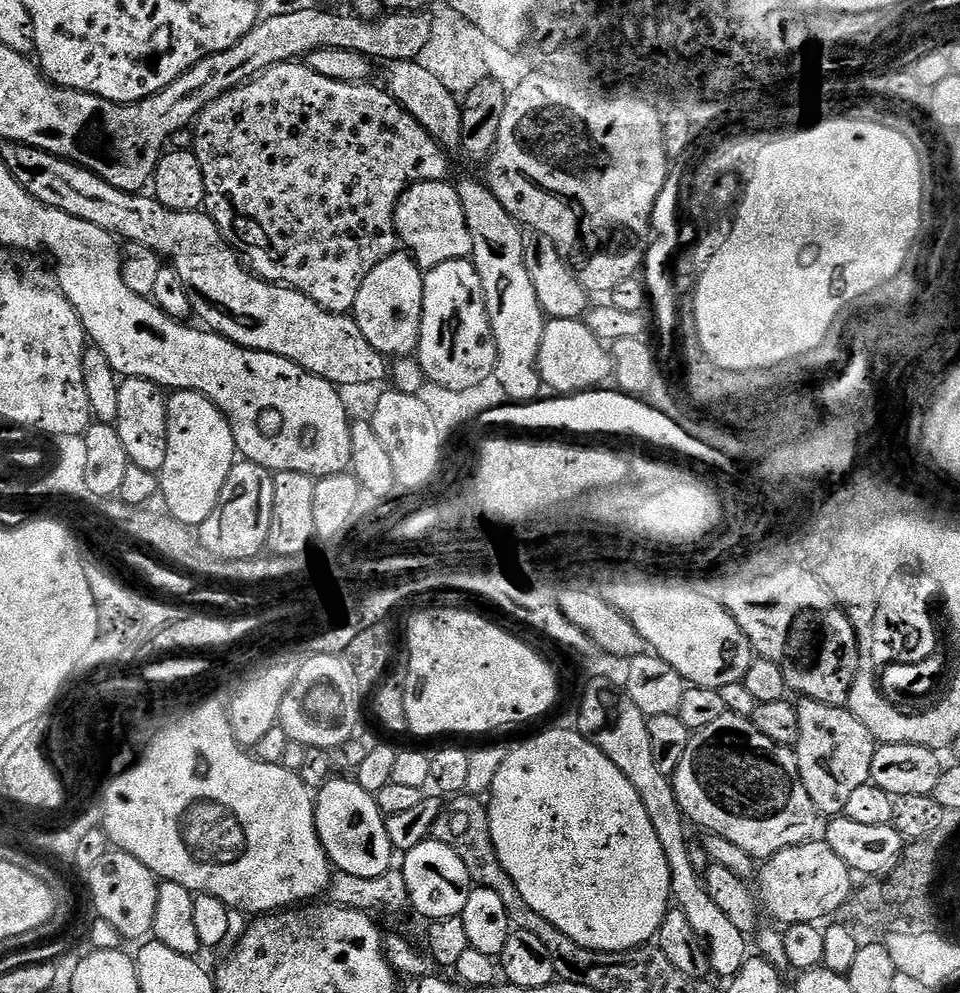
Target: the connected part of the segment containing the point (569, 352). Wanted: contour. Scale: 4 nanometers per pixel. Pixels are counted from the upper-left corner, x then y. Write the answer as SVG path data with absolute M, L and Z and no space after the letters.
M549 319L544 326L542 346L538 354L540 379L548 384L556 394L571 394L573 392L590 392L613 379L614 365L612 353L587 328L583 319L579 320L553 320Z

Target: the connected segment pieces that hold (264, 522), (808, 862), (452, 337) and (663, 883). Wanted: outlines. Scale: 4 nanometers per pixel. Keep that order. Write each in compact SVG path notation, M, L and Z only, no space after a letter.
M241 459L230 470L230 478L226 478L226 486L222 486L222 494L218 498L218 506L210 518L201 524L198 535L202 546L210 550L220 560L253 560L265 551L270 534L270 522L274 518L274 475L268 469L254 462Z
M813 838L807 844L795 844L767 857L758 872L764 908L780 926L816 924L827 921L852 896L853 869L823 839Z
M471 259L442 262L442 266L424 272L418 363L425 377L445 393L467 392L495 373L496 343L486 310L482 278L478 278Z
M552 728L549 732L540 732L537 736L529 738L525 744L520 744L516 749L509 751L502 762L501 769L491 777L492 780L492 801L487 801L488 817L490 818L490 834L494 842L494 850L498 854L498 862L502 862L502 870L506 870L506 874L510 874L510 878L514 878L514 886L518 886L518 894L522 894L522 898L526 898L526 906L530 906L530 910L534 910L538 914L542 914L542 918L546 918L546 922L550 922L550 926L558 926L558 930L562 930L562 934L566 934L566 938L574 938L574 942L578 942L578 946L586 946L586 950L598 950L599 952L625 952L631 948L643 948L649 942L655 941L660 935L660 927L666 918L666 914L670 911L670 905L673 903L672 887L670 886L670 862L666 862L666 854L662 851L662 842L658 842L658 834L654 834L654 826L650 823L650 814L646 814L646 806L642 806L642 798L638 798L638 790L634 790L634 786L630 786L630 782L626 782L626 774L622 774L622 770L618 770L618 766L614 766L610 762L610 758L603 753L598 746L591 744L586 737L580 735L579 732L568 728Z

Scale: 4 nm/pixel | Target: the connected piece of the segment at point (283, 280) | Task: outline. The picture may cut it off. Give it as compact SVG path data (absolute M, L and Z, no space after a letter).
M304 62L275 64L241 88L228 92L206 106L194 125L194 151L198 166L202 166L202 178L206 182L204 208L218 226L225 242L240 253L247 267L257 276L272 284L282 284L306 294L306 298L318 302L318 306L328 312L351 313L358 298L358 290L362 290L362 282L366 282L366 274L370 274L370 270L374 270L378 262L390 258L398 250L396 207L404 191L411 184L421 184L424 180L444 180L447 177L449 153L440 147L437 140L430 138L428 131L390 93L383 87L375 88L374 85L372 82L334 82L334 78L322 78L322 74L314 74L314 70L310 70Z

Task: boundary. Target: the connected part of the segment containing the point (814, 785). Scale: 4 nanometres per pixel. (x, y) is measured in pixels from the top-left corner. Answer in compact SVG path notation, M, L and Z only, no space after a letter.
M800 698L795 701L798 714L798 738L794 745L798 770L802 786L806 786L806 794L810 794L810 802L814 802L817 813L825 817L835 818L844 813L846 802L852 796L858 786L869 783L872 778L872 763L876 753L878 742L862 726L862 722L844 706L830 706L817 700Z

